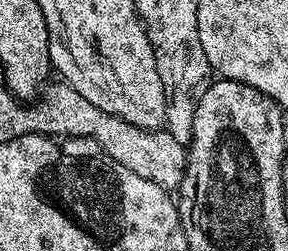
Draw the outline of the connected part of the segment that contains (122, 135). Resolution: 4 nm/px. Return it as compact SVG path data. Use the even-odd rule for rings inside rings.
M56 80L56 83L50 86L43 91L42 97L35 103L36 110L28 114L27 129L29 131L57 130L52 132L70 138L93 138L106 153L114 156L114 160L118 160L118 164L126 164L130 172L138 172L138 176L158 184L163 190L169 192L179 187L184 175L185 143L179 142L164 128L154 131L131 126L126 120L90 104L86 96L78 96L78 92L74 92L74 88L63 80Z

